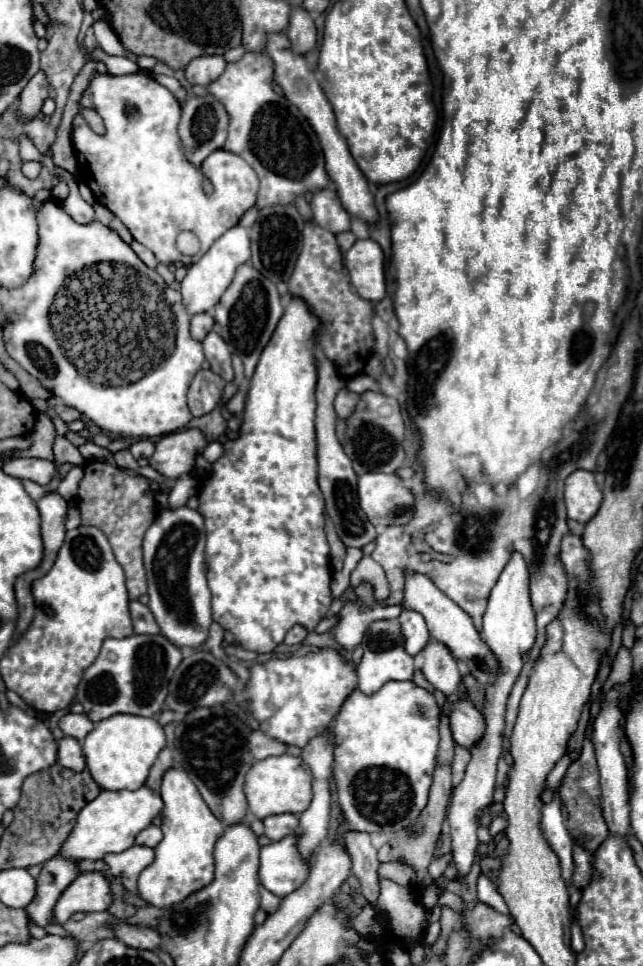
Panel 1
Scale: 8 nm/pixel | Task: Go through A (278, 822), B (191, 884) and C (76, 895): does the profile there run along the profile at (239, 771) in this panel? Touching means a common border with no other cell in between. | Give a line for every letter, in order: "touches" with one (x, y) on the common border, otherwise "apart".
A: apart
B: touches (201, 795)
C: apart

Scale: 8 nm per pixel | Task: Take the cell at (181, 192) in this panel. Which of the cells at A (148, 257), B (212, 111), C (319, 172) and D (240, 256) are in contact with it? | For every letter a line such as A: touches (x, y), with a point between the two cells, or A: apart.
A: touches (148, 248)
B: touches (181, 144)
C: touches (249, 166)
D: touches (210, 246)

